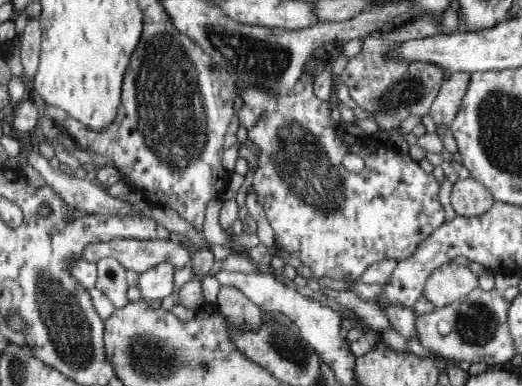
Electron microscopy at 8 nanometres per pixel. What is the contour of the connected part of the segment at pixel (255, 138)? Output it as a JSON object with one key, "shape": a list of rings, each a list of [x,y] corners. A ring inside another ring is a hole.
{"shape":[[[321,63],[318,66],[315,76],[311,76],[305,72],[300,78],[300,81],[295,83],[292,91],[287,93],[276,95],[270,93],[265,89],[258,89],[256,86],[245,86],[245,83],[235,81],[237,84],[237,92],[239,92],[239,126],[242,124],[247,129],[247,138],[251,139],[253,144],[259,148],[258,167],[253,177],[253,186],[257,194],[258,202],[263,206],[265,210],[265,216],[267,217],[271,227],[274,231],[274,243],[283,247],[287,253],[291,256],[295,255],[301,263],[310,267],[313,272],[313,276],[316,278],[329,277],[329,279],[335,279],[335,281],[359,281],[363,271],[383,260],[395,259],[398,262],[407,259],[416,249],[417,246],[427,239],[429,235],[433,233],[439,226],[445,223],[445,211],[441,201],[439,200],[439,183],[432,173],[426,173],[419,162],[416,162],[411,156],[401,154],[399,151],[388,150],[380,143],[377,143],[375,139],[371,141],[357,143],[357,145],[346,144],[340,139],[337,130],[337,123],[331,118],[331,102],[321,100],[313,93],[313,82],[324,71],[324,65]],[[347,153],[356,153],[364,160],[364,168],[359,173],[349,172],[345,166],[343,166],[343,157]]]}

